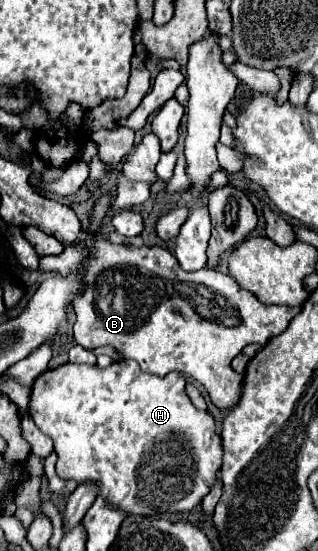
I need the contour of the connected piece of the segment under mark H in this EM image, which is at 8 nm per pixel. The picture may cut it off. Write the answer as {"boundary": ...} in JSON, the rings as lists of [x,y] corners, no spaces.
{"boundary":[[[120,359],[114,361],[112,365],[100,369],[98,365],[72,365],[66,363],[58,369],[50,369],[46,373],[42,373],[36,379],[36,387],[32,385],[32,397],[30,397],[30,415],[36,421],[36,425],[40,427],[42,433],[46,433],[48,437],[52,437],[54,441],[54,451],[58,453],[58,463],[56,463],[56,471],[62,479],[74,479],[78,483],[84,481],[94,481],[100,485],[100,495],[108,497],[112,505],[120,507],[122,511],[126,511],[128,515],[154,515],[154,513],[186,513],[190,509],[194,509],[210,491],[210,487],[214,485],[216,477],[218,477],[218,469],[222,465],[222,441],[216,435],[216,425],[214,419],[208,415],[208,411],[198,411],[192,401],[188,399],[186,391],[184,391],[184,377],[182,373],[168,373],[164,377],[158,375],[148,375],[144,373],[134,359]]]}

